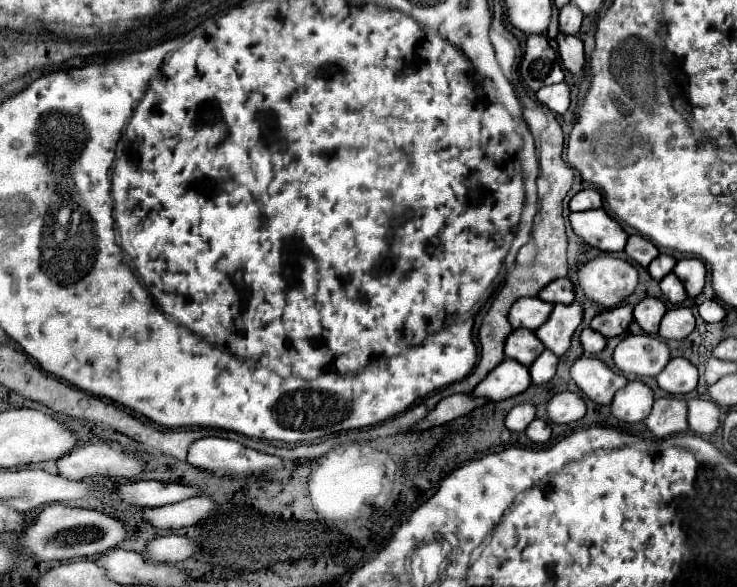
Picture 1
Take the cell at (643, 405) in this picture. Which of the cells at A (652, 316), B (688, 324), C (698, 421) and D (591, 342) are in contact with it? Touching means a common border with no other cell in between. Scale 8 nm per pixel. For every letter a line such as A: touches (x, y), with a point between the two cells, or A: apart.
A: apart
B: apart
C: apart
D: apart

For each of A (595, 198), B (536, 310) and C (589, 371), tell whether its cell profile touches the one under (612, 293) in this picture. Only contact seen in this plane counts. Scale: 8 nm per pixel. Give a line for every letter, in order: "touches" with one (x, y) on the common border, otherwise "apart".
A: apart
B: apart
C: apart

